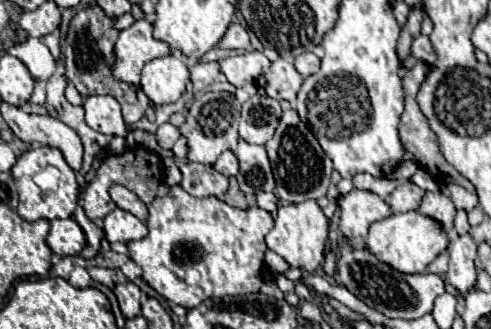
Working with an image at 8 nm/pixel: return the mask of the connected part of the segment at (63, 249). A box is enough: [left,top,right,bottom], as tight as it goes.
[46,219,86,257]

